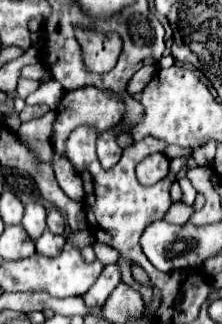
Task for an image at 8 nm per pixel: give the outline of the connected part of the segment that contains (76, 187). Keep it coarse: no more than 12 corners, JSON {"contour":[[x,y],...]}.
{"contour":[[54,155],[64,193],[82,203],[82,179],[66,157]]}

